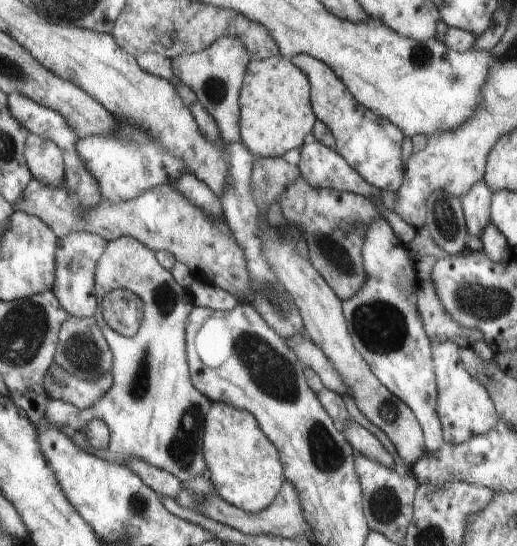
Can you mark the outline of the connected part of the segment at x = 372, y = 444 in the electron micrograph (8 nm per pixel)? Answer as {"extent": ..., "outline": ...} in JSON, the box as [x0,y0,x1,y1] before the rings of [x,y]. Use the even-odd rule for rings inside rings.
{"extent":[345,422,395,470],"outline":[[[353,422],[353,426],[351,426],[349,430],[345,430],[345,432],[347,432],[347,440],[351,442],[351,446],[353,446],[355,452],[361,452],[361,454],[367,456],[369,460],[375,460],[377,464],[395,470],[393,458],[387,454],[387,450],[381,446],[381,442],[379,442],[371,432],[367,432],[363,426],[359,426],[359,424],[355,424],[355,422]]]}

